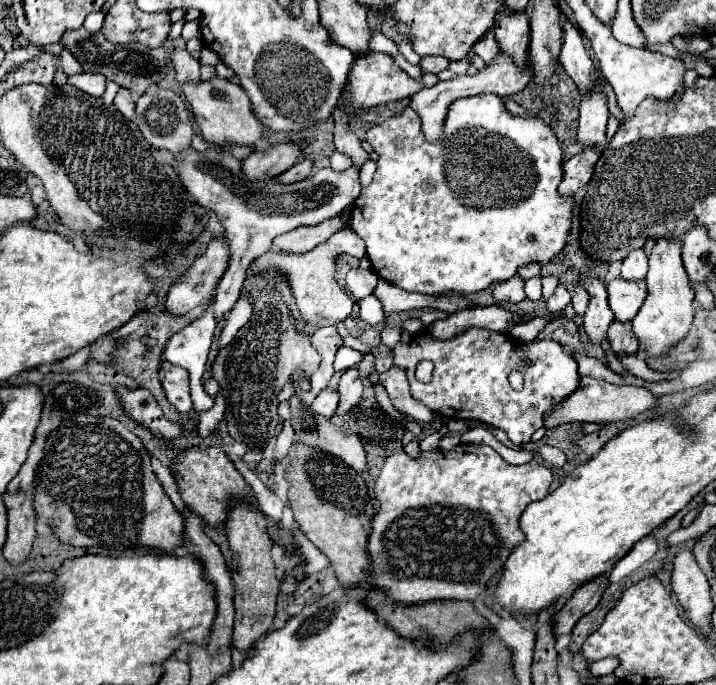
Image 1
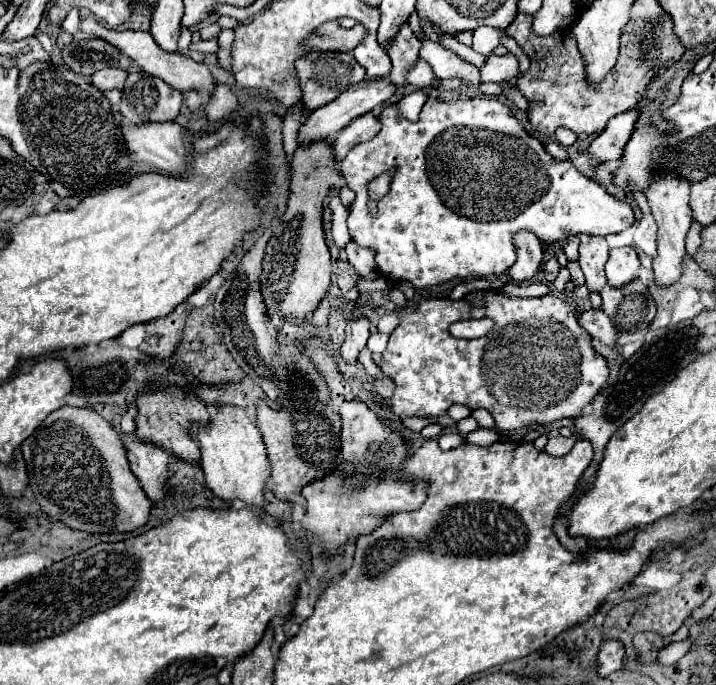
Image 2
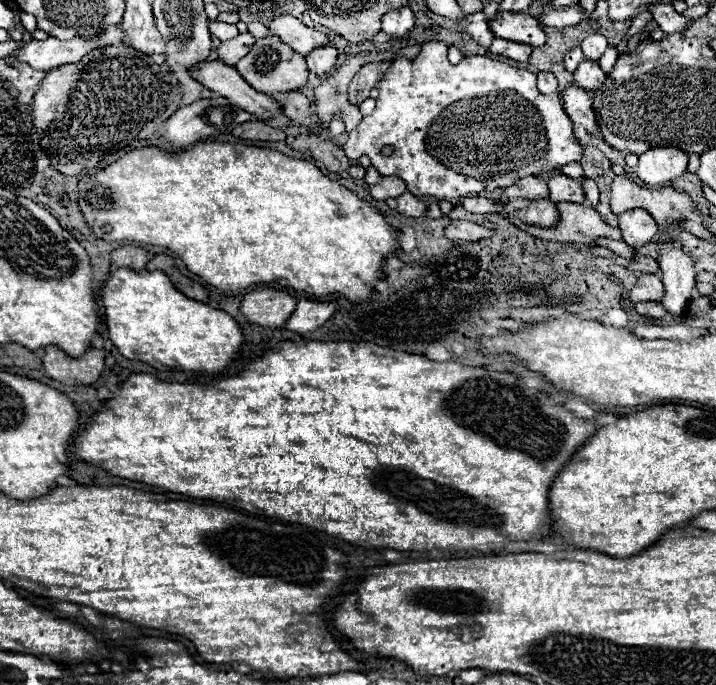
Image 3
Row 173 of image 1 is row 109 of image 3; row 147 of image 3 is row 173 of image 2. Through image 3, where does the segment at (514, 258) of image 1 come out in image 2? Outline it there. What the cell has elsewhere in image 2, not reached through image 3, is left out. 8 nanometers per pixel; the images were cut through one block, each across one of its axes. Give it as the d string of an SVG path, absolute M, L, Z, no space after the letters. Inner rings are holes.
M430 96L416 122L404 118L398 104L386 106L378 120L382 130L372 140L354 146L340 162L340 170L350 190L356 192L348 216L350 236L358 246L374 250L376 266L388 282L406 280L414 288L430 288L450 280L500 276L516 262L514 234L518 230L536 234L540 244L548 248L576 234L608 236L634 224L634 212L626 202L612 198L600 184L578 172L570 160L554 160L542 142L522 128L512 108L496 98L440 100ZM388 170L392 172L390 190L378 200L378 212L370 214L368 182Z

